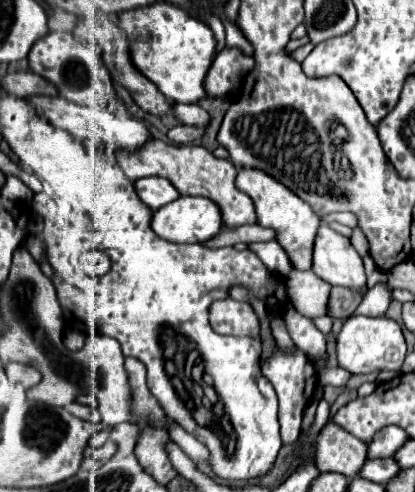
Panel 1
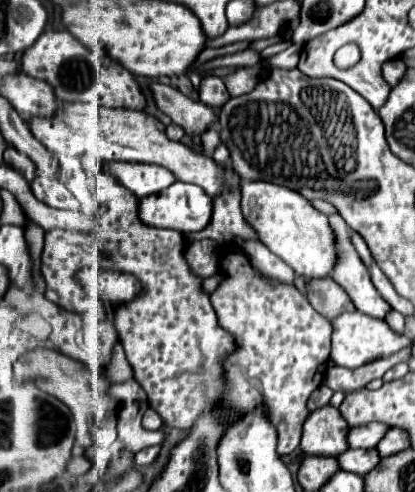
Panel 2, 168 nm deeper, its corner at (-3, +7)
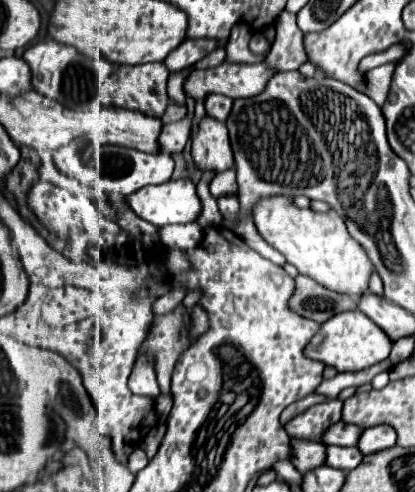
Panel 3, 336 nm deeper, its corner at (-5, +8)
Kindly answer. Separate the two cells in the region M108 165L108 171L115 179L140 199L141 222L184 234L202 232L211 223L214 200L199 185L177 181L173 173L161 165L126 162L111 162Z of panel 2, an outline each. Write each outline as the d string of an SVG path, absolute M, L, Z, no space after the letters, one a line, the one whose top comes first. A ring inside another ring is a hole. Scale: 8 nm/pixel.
M111 162L108 165L108 171L115 179L139 199L163 192L176 181L173 173L161 165L126 162Z
M175 181L171 187L163 192L147 197L139 201L139 217L141 222L162 229L173 229L178 233L191 234L202 232L213 218L214 200L207 196L203 188L191 183Z

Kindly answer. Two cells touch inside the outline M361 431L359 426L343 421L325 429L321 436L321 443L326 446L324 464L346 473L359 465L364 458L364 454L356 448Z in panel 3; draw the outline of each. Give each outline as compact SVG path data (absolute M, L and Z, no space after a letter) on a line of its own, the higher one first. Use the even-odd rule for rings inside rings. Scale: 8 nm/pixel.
M340 421L332 424L322 433L321 443L325 446L357 447L362 428Z
M326 446L326 456L324 464L330 466L330 468L337 468L344 472L353 470L361 459L364 458L364 454L358 451L356 447L342 447L342 446Z

